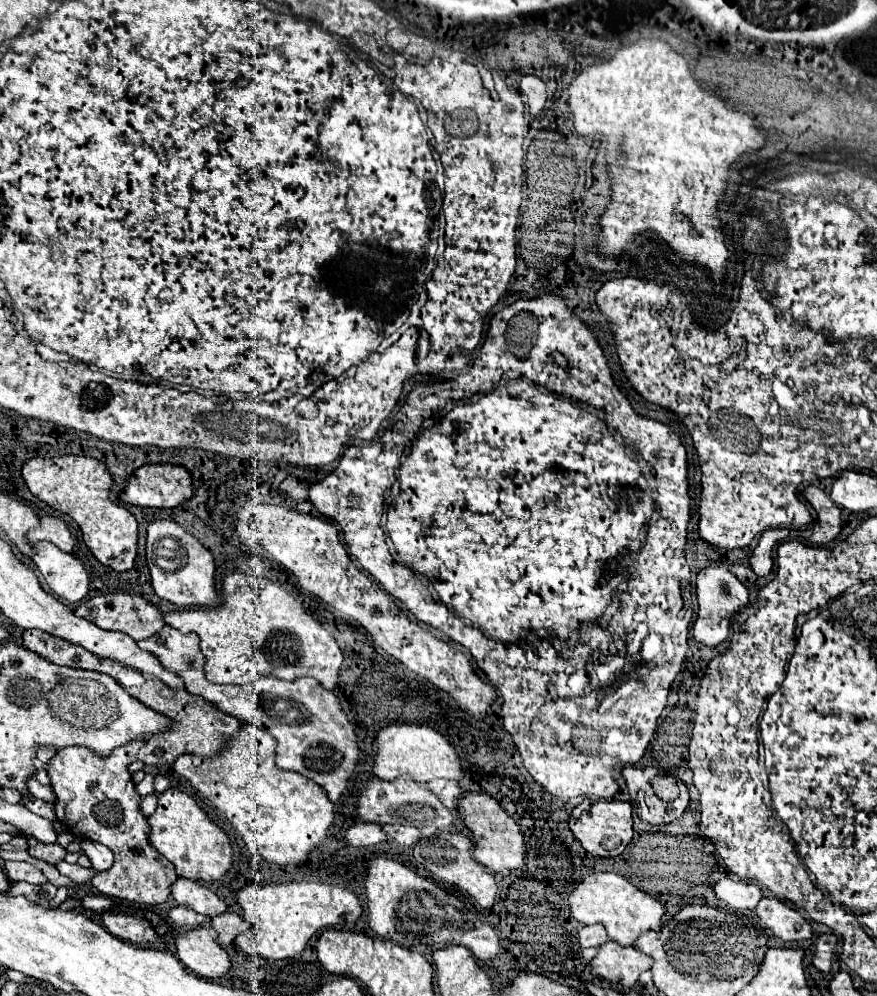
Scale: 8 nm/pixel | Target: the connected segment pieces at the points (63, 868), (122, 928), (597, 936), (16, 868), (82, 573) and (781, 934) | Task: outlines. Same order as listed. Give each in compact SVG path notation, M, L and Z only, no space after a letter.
M67 861L57 863L57 869L59 869L61 875L67 875L71 881L75 881L75 883L79 883L79 885L91 883L91 879L97 875L97 871L91 869L91 867L85 869L85 867L81 867L81 865L69 865Z
M105 913L101 919L111 935L117 935L119 939L129 941L133 945L147 947L147 945L155 945L159 939L155 929L145 919L133 915L115 915L115 913Z
M589 925L589 927L581 927L579 931L579 945L581 947L599 947L603 943L607 943L607 931L601 925Z
M5 861L5 869L11 881L27 881L27 883L47 883L47 877L41 869L25 861Z
M49 541L35 543L33 561L47 585L65 601L77 603L91 589L91 573L79 557L65 553Z
M775 897L761 899L755 913L783 941L801 941L813 937L811 923L799 911Z

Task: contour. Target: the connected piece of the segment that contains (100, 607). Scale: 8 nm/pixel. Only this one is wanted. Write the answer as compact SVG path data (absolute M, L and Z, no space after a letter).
M107 593L107 595L95 595L89 601L81 601L75 609L77 617L89 619L91 623L95 623L97 627L103 627L105 631L119 631L129 635L135 641L147 639L151 635L155 635L159 629L165 627L163 621L163 613L149 603L147 599L139 597L139 595L129 595L129 593Z

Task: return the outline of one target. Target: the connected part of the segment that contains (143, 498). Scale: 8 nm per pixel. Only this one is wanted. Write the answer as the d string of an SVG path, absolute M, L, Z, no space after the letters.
M143 465L119 495L123 503L139 507L173 509L193 497L193 479L185 467Z

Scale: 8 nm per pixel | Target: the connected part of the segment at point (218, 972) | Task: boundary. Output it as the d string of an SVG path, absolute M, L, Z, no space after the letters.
M197 927L177 937L177 957L187 969L205 979L217 979L229 973L231 959L227 951L215 941L213 927Z

